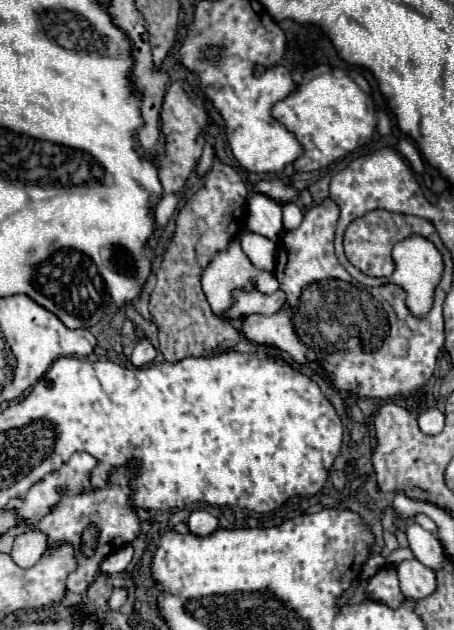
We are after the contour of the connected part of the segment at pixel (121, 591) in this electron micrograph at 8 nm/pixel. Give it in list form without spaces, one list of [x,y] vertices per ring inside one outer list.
[[[123,587],[115,589],[108,601],[108,610],[121,607],[127,600],[128,589]]]

